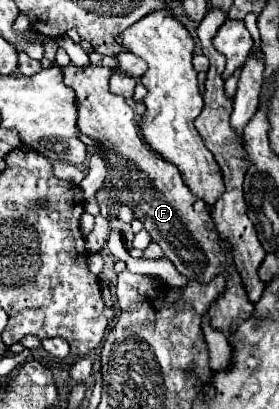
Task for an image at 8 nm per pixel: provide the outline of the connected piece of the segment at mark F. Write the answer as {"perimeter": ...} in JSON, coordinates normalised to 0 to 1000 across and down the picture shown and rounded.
{"perimeter":[[[251,156],[237,161],[229,181],[237,210],[251,210],[272,230],[280,318],[330,342],[366,342],[344,357],[351,381],[366,381],[387,411],[387,455],[401,479],[430,499],[466,504],[480,528],[509,538],[516,557],[545,577],[545,592],[581,606],[588,626],[652,675],[710,689],[746,689],[767,670],[810,670],[810,714],[774,738],[774,748],[746,758],[746,773],[767,807],[803,817],[846,812],[846,802],[903,773],[910,743],[889,733],[867,680],[839,650],[832,606],[817,592],[789,587],[767,543],[753,543],[753,513],[738,494],[681,469],[624,401],[566,386],[566,377],[552,377],[552,367],[530,357],[473,259],[459,259],[437,235],[401,230],[387,215],[387,196],[401,186],[394,166],[330,156],[308,166],[272,166]]]}

